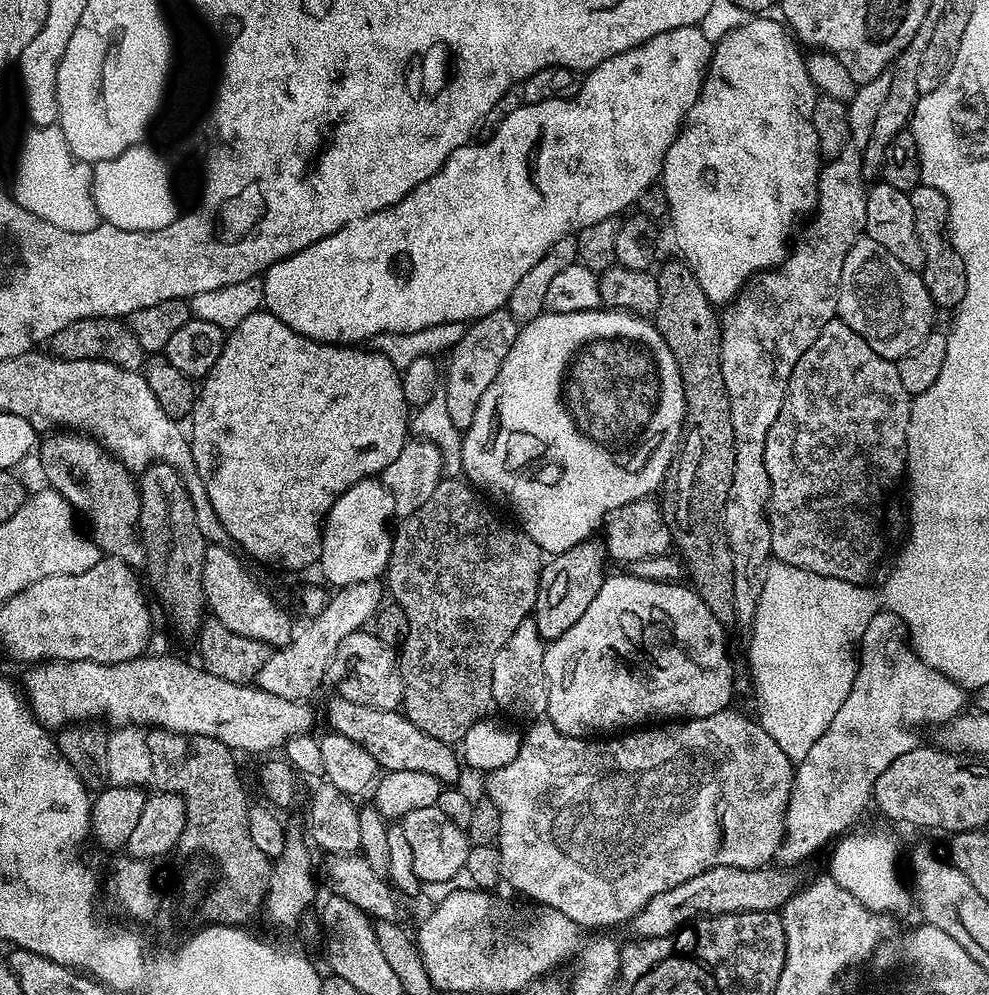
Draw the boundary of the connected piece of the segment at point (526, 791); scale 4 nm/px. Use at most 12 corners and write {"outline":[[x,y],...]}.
{"outline":[[725,710],[523,733],[503,883],[581,929],[777,859],[794,762]]}

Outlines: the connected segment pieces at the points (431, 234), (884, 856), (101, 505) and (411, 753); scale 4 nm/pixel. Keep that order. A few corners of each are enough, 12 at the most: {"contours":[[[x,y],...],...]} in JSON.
{"contours":[[[693,26],[263,273],[319,344],[501,311],[660,180]],[[884,832],[835,841],[827,875],[872,912],[910,908]],[[95,440],[39,441],[47,487],[105,557],[136,570],[140,489]],[[337,695],[327,727],[358,742],[384,772],[459,781],[457,749],[403,711]]]}

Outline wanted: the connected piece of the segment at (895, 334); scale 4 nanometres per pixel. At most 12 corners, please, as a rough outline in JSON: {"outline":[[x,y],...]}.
{"outline":[[874,238],[842,262],[838,318],[898,361],[934,331],[924,277]]}

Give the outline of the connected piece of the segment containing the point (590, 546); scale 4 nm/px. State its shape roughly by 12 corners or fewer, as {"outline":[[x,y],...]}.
{"outline":[[603,539],[540,571],[534,619],[545,642],[570,630],[606,577]]}

